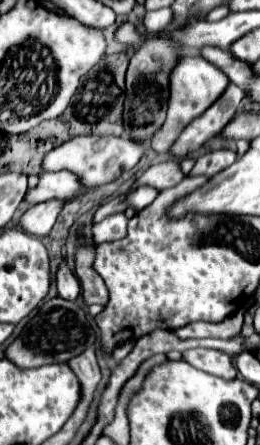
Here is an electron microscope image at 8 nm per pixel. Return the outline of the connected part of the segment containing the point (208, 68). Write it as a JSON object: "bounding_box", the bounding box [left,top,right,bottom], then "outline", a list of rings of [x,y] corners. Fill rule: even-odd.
{"bounding_box":[151,56,229,154],"outline":[[[179,56],[175,68],[169,74],[169,110],[167,110],[167,120],[163,124],[163,128],[157,132],[157,136],[153,136],[151,140],[151,148],[157,154],[169,152],[171,146],[175,144],[177,136],[183,132],[183,128],[197,116],[201,116],[219,96],[221,92],[227,88],[229,78],[221,72],[221,68],[217,68],[215,64],[207,62],[201,56]]]}

